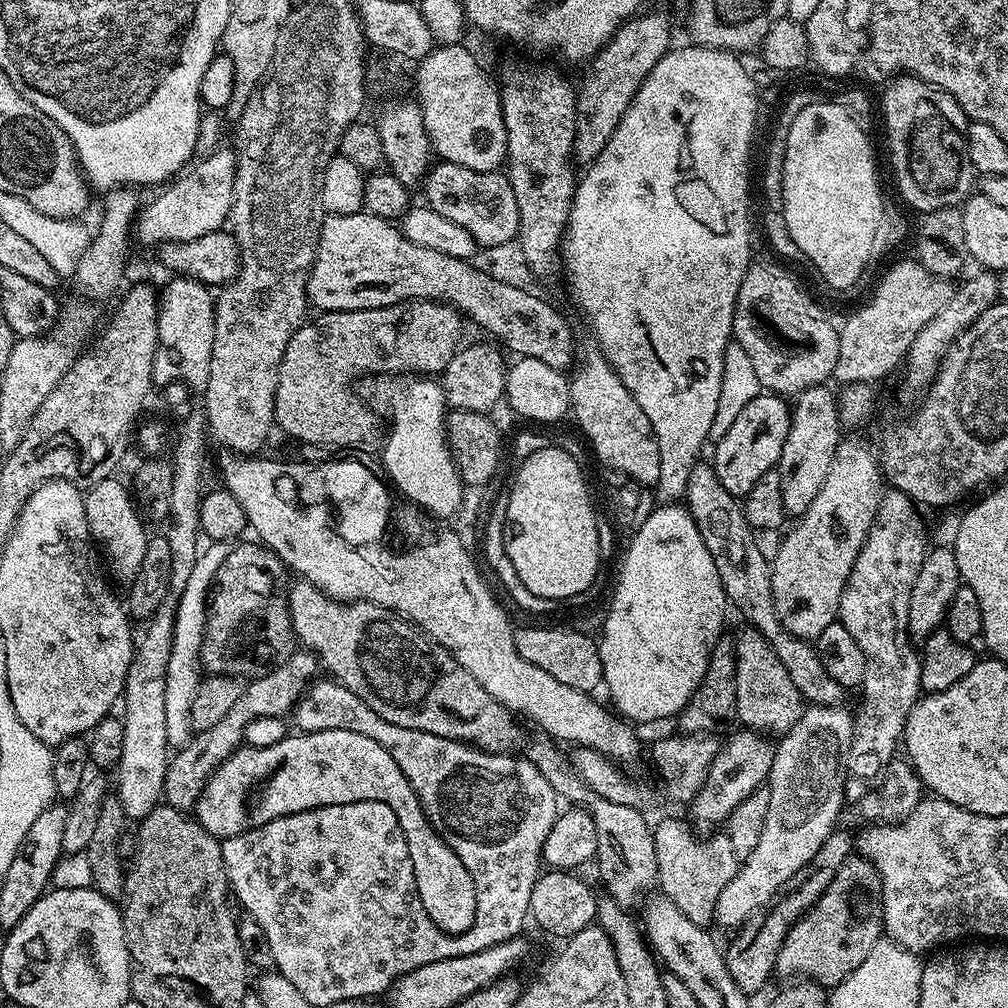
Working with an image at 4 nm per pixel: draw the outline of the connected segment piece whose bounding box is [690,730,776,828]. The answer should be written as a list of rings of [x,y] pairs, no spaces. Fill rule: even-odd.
[[[739,730],[720,745],[720,753],[710,766],[710,774],[706,774],[706,782],[702,790],[692,799],[691,819],[708,828],[711,824],[723,825],[728,815],[742,802],[742,798],[750,798],[754,790],[765,787],[768,775],[774,762],[776,749],[771,739],[765,738],[756,730]]]

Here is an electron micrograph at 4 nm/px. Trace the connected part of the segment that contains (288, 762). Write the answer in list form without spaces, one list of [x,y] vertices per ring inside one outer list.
[[[327,728],[317,732],[290,734],[282,738],[282,742],[274,742],[274,746],[241,746],[216,767],[206,782],[202,794],[196,799],[194,819],[211,836],[227,838],[249,832],[251,828],[274,822],[283,816],[350,802],[386,802],[386,806],[394,810],[394,818],[398,818],[398,826],[402,826],[402,834],[408,840],[410,862],[414,862],[414,882],[418,882],[418,898],[422,898],[422,906],[426,906],[430,922],[452,936],[470,930],[476,921],[476,883],[474,878],[470,878],[470,870],[462,866],[462,858],[458,858],[458,854],[446,846],[438,830],[432,828],[432,823],[422,810],[418,794],[414,794],[406,774],[398,770],[398,762],[394,762],[394,758],[390,758],[388,751],[378,746],[374,738],[366,738],[366,734]]]

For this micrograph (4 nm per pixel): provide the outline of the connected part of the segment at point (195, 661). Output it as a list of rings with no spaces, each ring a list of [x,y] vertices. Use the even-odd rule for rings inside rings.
[[[218,540],[209,543],[194,562],[190,582],[182,590],[180,605],[176,611],[174,646],[170,654],[170,666],[166,670],[166,738],[169,749],[179,750],[192,739],[192,703],[196,688],[202,679],[200,647],[204,641],[204,627],[208,624],[208,602],[214,588],[214,581],[222,562],[226,562],[229,541]],[[209,547],[209,548],[208,548]]]

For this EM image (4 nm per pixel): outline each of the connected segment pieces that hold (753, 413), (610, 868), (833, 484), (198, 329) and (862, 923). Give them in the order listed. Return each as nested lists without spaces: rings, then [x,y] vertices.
[[[761,394],[748,403],[734,418],[730,430],[718,441],[715,441],[716,457],[710,460],[711,466],[718,474],[718,482],[730,494],[737,498],[747,496],[759,480],[779,465],[782,446],[786,446],[786,436],[790,430],[792,410],[789,401],[779,394]]]
[[[297,579],[296,585],[287,589],[288,613],[292,619],[292,631],[295,639],[300,640],[305,649],[316,653],[319,663],[329,671],[331,679],[350,690],[374,714],[378,714],[386,722],[394,726],[409,728],[415,732],[438,734],[438,738],[462,740],[485,752],[499,752],[501,754],[522,754],[525,760],[538,766],[538,774],[550,782],[557,797],[561,801],[569,800],[572,806],[584,808],[594,822],[594,830],[598,838],[598,846],[594,857],[594,864],[600,867],[600,880],[609,897],[621,904],[626,910],[639,909],[646,899],[646,893],[657,887],[658,862],[654,850],[653,829],[648,828],[639,807],[618,806],[618,802],[606,802],[602,794],[594,794],[590,786],[586,786],[583,778],[571,769],[571,761],[563,752],[561,745],[547,734],[531,736],[523,732],[516,723],[517,717],[501,706],[494,697],[486,694],[482,686],[478,686],[478,678],[465,670],[452,653],[447,652],[431,636],[420,631],[415,624],[397,616],[388,608],[371,604],[368,600],[354,600],[345,602],[333,600],[322,590],[318,590],[309,580]]]
[[[841,439],[838,450],[834,450],[834,462],[830,462],[826,482],[822,482],[822,490],[818,490],[814,502],[810,502],[810,506],[793,523],[796,525],[787,529],[789,532],[780,541],[777,557],[770,562],[774,610],[784,631],[797,640],[815,642],[822,630],[826,630],[826,626],[837,619],[844,588],[848,585],[854,562],[876,520],[880,498],[885,491],[886,477],[878,463],[877,453],[873,449],[871,452],[864,440]]]
[[[177,275],[159,293],[160,309],[158,310],[158,346],[154,354],[152,382],[157,389],[164,389],[171,384],[186,384],[189,389],[202,390],[210,378],[210,358],[214,346],[214,318],[216,305],[214,292],[209,285],[200,284],[188,276]]]
[[[850,858],[834,874],[830,886],[818,898],[813,908],[808,909],[797,920],[796,925],[786,934],[782,942],[782,950],[778,950],[775,975],[784,978],[807,978],[824,985],[831,990],[841,984],[858,966],[862,966],[866,954],[874,950],[874,946],[882,938],[884,931],[884,902],[880,898],[880,875],[869,860]]]

